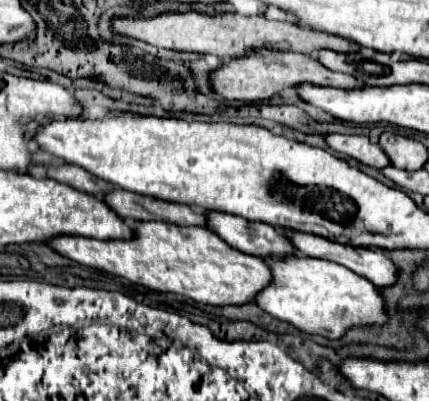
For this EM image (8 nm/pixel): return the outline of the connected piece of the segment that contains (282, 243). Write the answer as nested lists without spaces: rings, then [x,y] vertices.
[[[204,211],[204,217],[206,227],[218,233],[218,237],[222,237],[234,249],[256,257],[284,257],[286,253],[294,253],[290,241],[286,241],[286,237],[282,237],[282,233],[278,233],[272,225],[248,221],[222,211]]]

